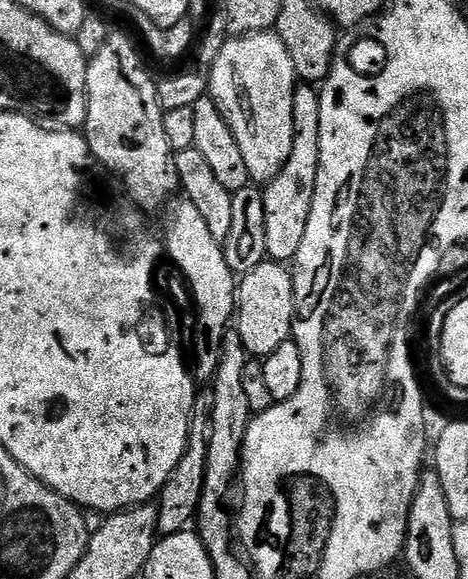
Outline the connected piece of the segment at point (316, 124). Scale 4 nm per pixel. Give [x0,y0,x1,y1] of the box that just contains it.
[264,85,320,264]

